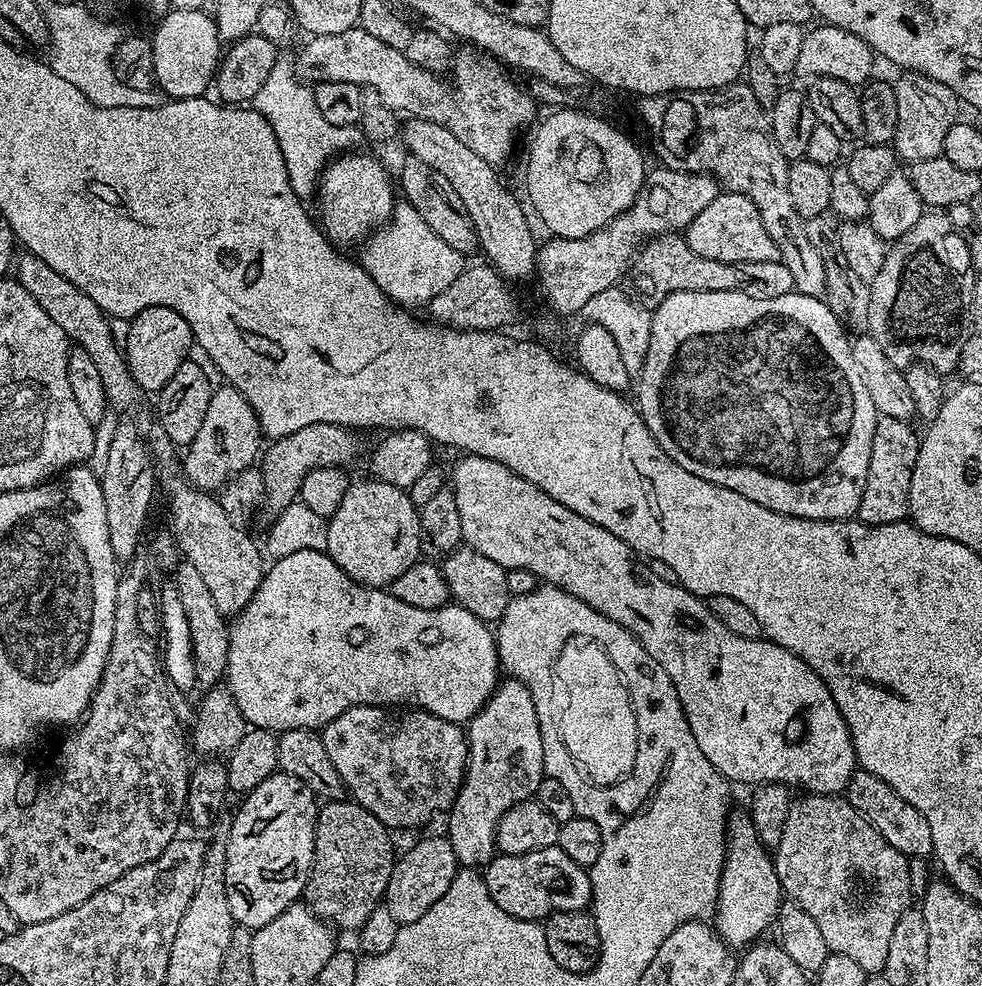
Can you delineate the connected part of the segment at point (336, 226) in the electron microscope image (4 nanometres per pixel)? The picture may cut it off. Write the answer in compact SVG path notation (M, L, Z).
M341 154L336 157L335 160L332 161L331 164L328 165L327 168L324 169L320 182L318 185L318 201L320 200L320 216L318 215L318 223L321 228L324 230L325 236L328 237L329 240L332 241L333 244L337 246L345 246L344 244L352 244L355 240L360 240L359 242L367 241L368 237L372 235L374 229L377 226L383 225L385 223L384 220L388 215L393 215L394 212L394 204L392 208L392 188L394 192L394 184L388 181L388 172L383 168L382 165L379 164L378 161L375 160L372 156L352 156L356 154Z

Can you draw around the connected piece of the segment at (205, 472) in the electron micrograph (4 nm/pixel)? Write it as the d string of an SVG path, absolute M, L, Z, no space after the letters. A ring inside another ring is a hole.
M231 386L217 387L210 398L210 406L206 406L206 418L202 421L202 430L198 430L198 438L187 445L186 451L182 456L182 472L189 484L202 492L209 494L223 489L224 485L240 472L247 472L257 463L256 447L262 441L260 423L254 414L254 410L246 402L246 398Z

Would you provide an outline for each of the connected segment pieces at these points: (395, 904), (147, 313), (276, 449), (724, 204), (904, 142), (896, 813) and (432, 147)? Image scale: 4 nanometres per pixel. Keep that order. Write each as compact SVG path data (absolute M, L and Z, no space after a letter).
M443 835L428 836L420 840L404 857L397 859L392 866L388 889L384 891L383 903L396 919L397 924L403 926L410 922L418 922L446 890L450 890L450 882L454 882L458 871L456 855L450 842Z
M150 306L132 317L127 325L128 337L123 337L122 351L128 361L128 369L141 393L158 394L174 378L178 366L188 359L188 351L194 343L186 318L166 306Z
M318 422L314 426L302 426L302 430L294 430L294 434L284 436L281 440L273 440L267 446L268 453L263 453L262 471L264 474L264 495L266 508L272 514L279 514L285 506L299 497L302 478L310 470L322 466L348 466L356 456L355 431L337 424Z
M724 190L716 195L714 202L710 202L710 206L706 206L706 210L688 224L686 239L694 254L714 258L714 262L741 264L780 259L778 246L774 246L770 234L766 234L766 226L762 226L762 218L754 202L737 192Z
M917 72L900 74L894 80L894 87L898 98L898 130L894 141L897 157L901 161L915 162L941 155L950 126L958 123L956 96L942 86L942 82L934 82L934 78L926 78Z
M857 770L848 783L846 799L858 814L862 814L862 818L866 818L866 822L870 822L870 826L874 826L874 830L878 830L878 834L882 834L882 838L886 838L886 842L890 842L890 846L894 846L894 850L909 858L933 855L930 822L926 822L926 818L922 818L906 798L898 798L882 778Z
M415 118L409 119L407 123L402 128L402 140L404 136L405 146L412 151L409 152L411 159L426 162L426 166L434 166L434 170L438 170L442 174L442 178L446 178L446 182L450 182L450 186L454 186L454 194L458 194L458 198L462 198L462 202L470 214L470 222L474 222L479 247L482 252L484 248L485 254L488 255L485 256L487 263L491 264L505 278L531 277L536 271L538 240L532 237L532 228L528 225L529 213L526 208L526 213L524 213L524 208L516 201L515 194L500 181L500 176L496 173L499 171L482 158L478 158L478 154L474 154L474 150L470 150L470 146L466 146L466 142L454 138L454 134L450 130L446 130L446 126Z

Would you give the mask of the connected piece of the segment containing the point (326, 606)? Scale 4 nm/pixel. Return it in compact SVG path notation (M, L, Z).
M298 550L298 554L286 554L279 557L275 561L276 564L267 569L264 574L264 580L258 586L258 590L254 594L254 598L250 598L250 602L242 611L231 621L228 630L228 671L226 673L226 687L234 694L234 702L238 702L238 710L242 710L244 719L254 728L265 728L268 732L277 734L286 730L298 730L299 728L310 728L313 730L323 729L324 725L329 724L334 718L338 718L338 714L342 714L346 710L350 710L356 704L375 704L377 706L415 706L417 709L434 714L438 718L446 718L446 722L454 722L461 726L467 725L478 714L478 710L482 710L485 702L492 697L492 691L496 689L498 677L501 675L502 665L499 656L496 655L496 638L493 629L487 623L478 618L474 618L474 614L470 614L470 610L460 608L456 603L449 602L445 608L438 610L418 610L418 606L406 606L406 602L398 602L398 598L392 596L391 591L384 588L370 588L367 584L359 584L357 580L351 580L341 568L335 564L328 555L327 551L315 552L314 550Z

